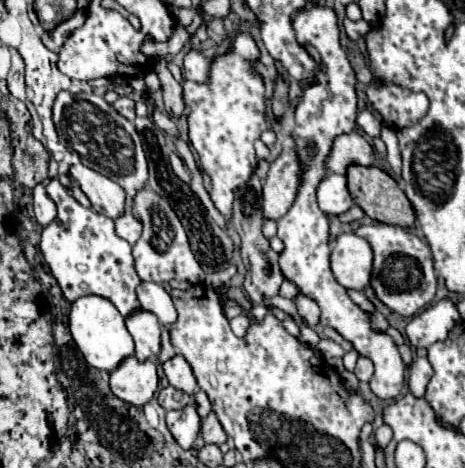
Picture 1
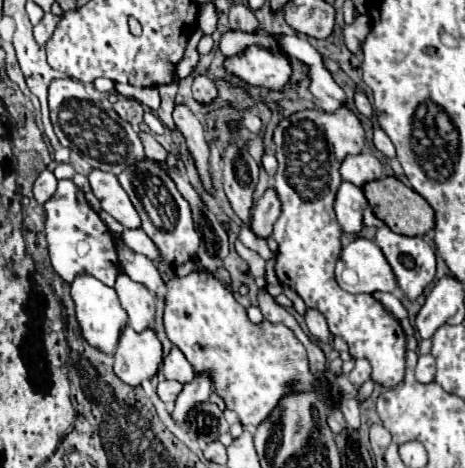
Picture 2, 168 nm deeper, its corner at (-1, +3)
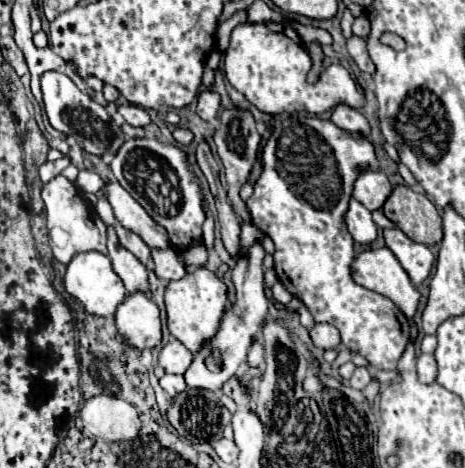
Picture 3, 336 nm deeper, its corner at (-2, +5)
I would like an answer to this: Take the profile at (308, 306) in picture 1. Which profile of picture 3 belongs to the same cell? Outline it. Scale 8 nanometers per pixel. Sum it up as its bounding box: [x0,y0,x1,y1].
[310,324,340,350]

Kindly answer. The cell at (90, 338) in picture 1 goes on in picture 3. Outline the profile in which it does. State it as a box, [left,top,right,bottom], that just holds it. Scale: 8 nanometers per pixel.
[64,252,126,318]

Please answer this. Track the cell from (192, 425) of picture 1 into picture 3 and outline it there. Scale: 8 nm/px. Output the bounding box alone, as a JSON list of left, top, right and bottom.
[186,240,268,390]

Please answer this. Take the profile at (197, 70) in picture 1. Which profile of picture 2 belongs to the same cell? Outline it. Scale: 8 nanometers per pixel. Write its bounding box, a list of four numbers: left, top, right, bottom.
[193,76,217,106]

